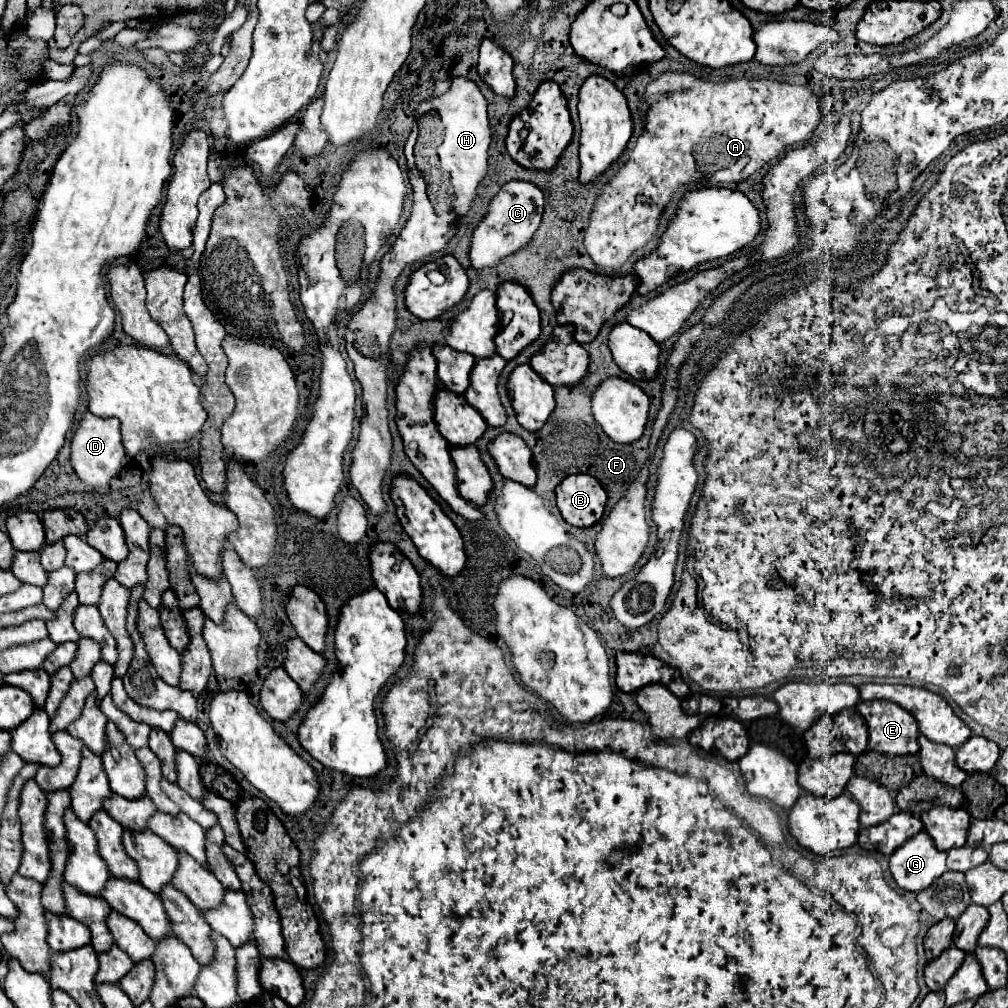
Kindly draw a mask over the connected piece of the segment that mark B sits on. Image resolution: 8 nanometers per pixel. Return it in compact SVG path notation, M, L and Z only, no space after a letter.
M569 475L557 487L557 507L563 519L575 527L593 527L601 521L607 491L591 475Z

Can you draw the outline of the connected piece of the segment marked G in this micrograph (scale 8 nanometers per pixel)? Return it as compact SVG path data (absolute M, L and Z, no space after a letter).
M921 831L891 855L893 879L905 891L923 891L947 871L945 857L947 855L933 845L931 837Z

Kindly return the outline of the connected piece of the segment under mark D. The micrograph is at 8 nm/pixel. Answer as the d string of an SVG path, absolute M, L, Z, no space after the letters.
M85 413L77 431L75 431L75 437L73 437L73 443L71 443L71 465L77 473L77 477L93 487L93 489L99 489L99 487L107 487L109 481L119 473L119 469L123 467L123 459L125 459L125 449L123 449L123 439L121 439L121 425L117 419L109 417L109 419L103 419L103 417L95 417L93 413Z

